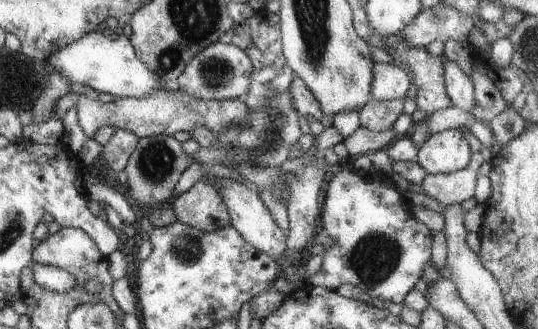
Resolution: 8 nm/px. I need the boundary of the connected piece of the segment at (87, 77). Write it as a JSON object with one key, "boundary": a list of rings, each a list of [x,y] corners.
{"boundary":[[[99,32],[88,33],[76,42],[59,49],[50,58],[46,58],[43,63],[59,72],[61,77],[69,81],[70,85],[79,83],[79,85],[86,85],[99,93],[109,93],[109,95],[117,95],[119,98],[140,98],[161,88],[170,92],[184,92],[178,85],[169,87],[160,82],[151,73],[151,69],[138,58],[130,38],[124,35],[119,36],[118,39],[111,39]]]}

